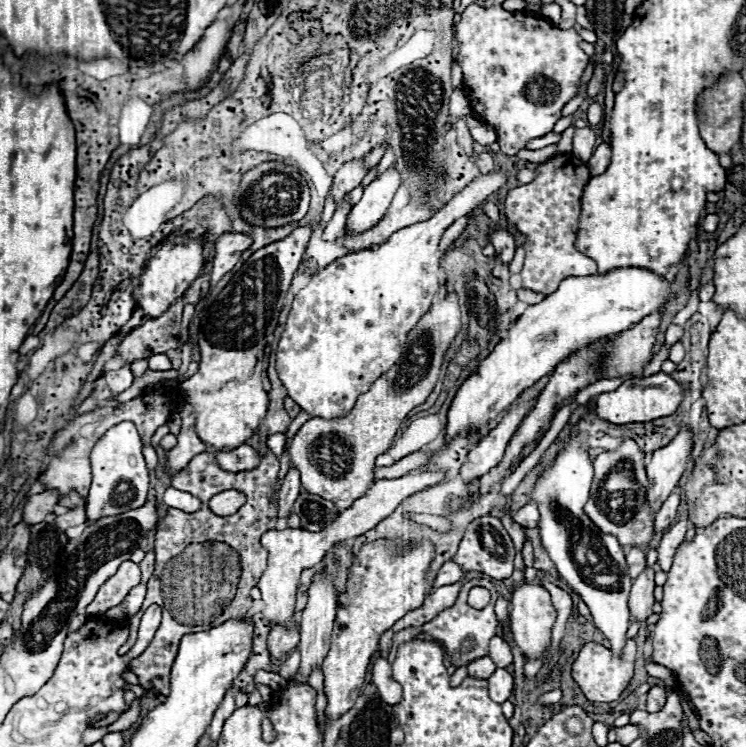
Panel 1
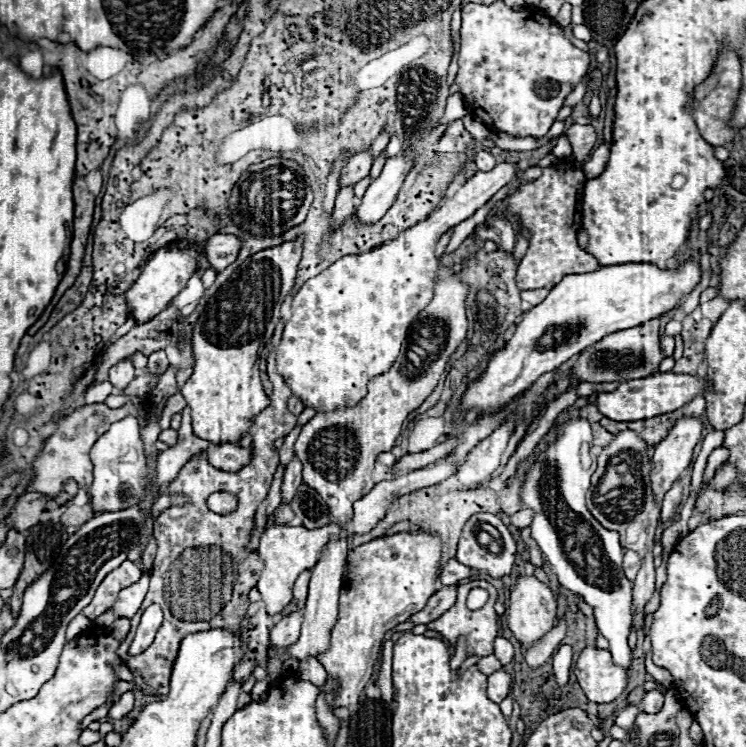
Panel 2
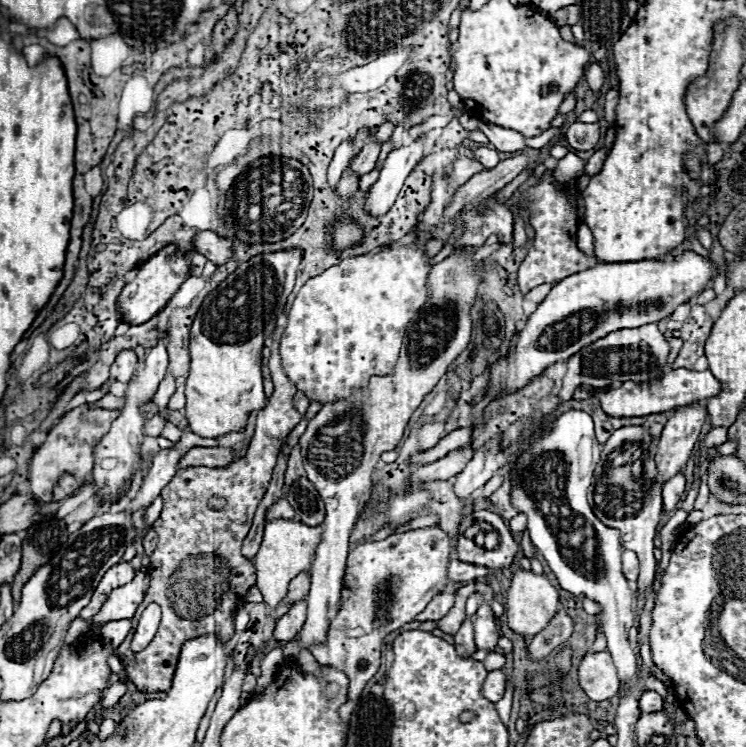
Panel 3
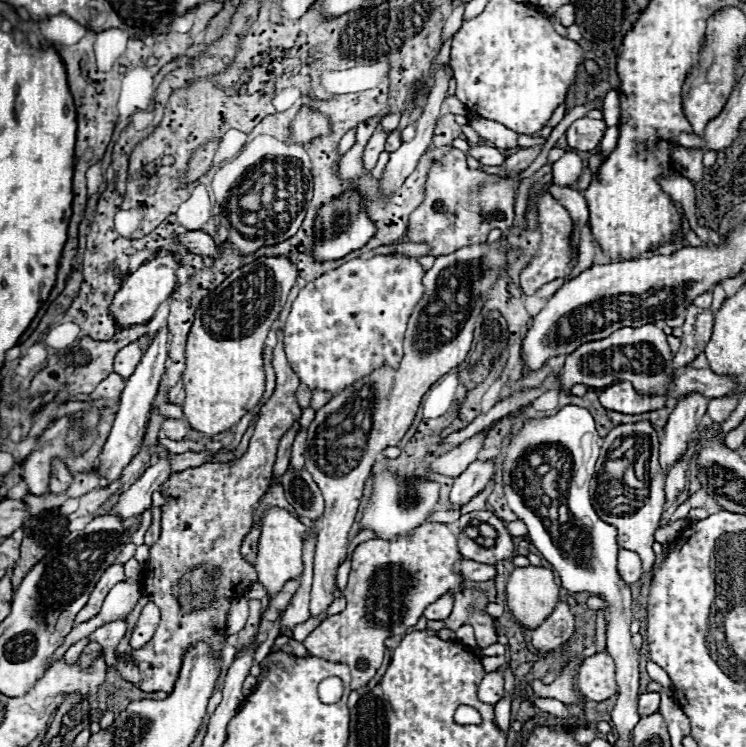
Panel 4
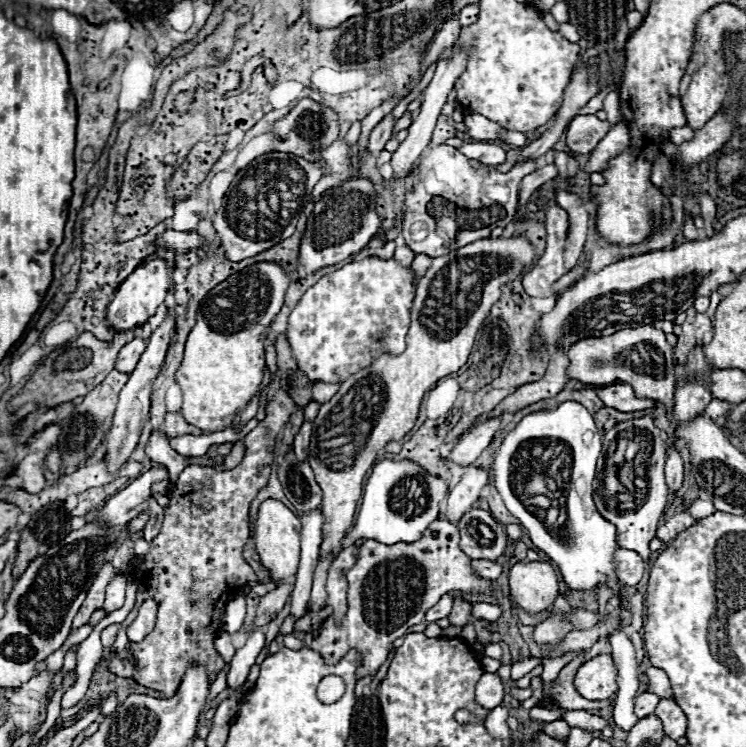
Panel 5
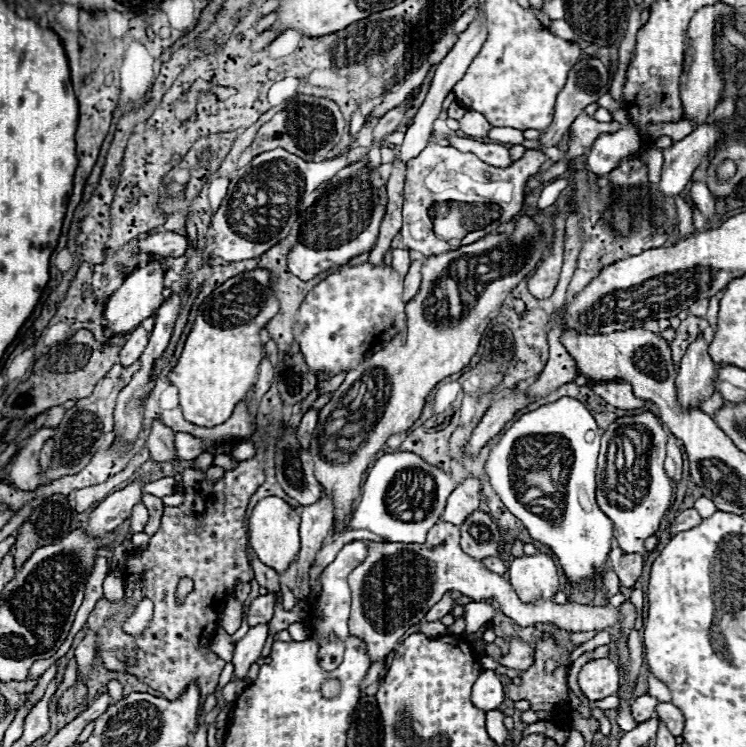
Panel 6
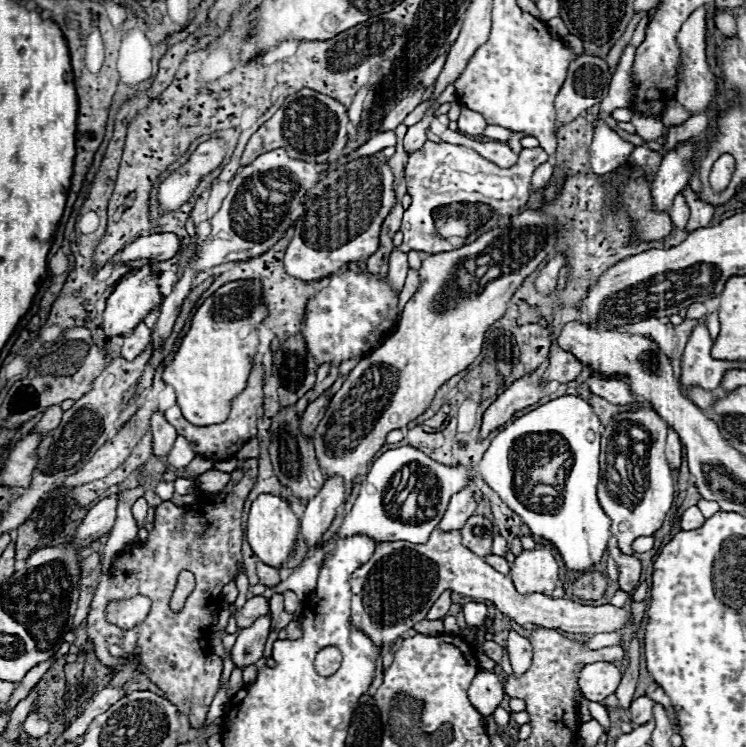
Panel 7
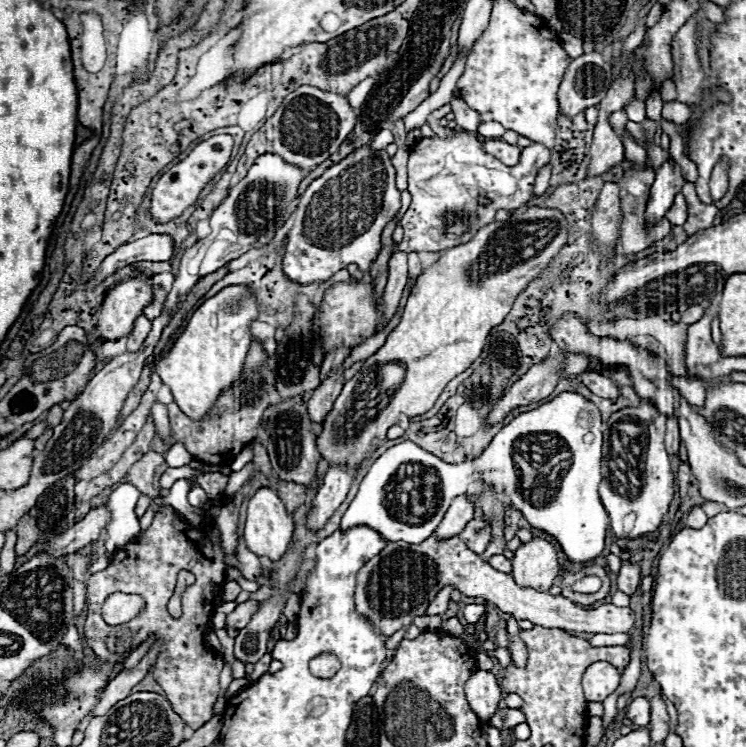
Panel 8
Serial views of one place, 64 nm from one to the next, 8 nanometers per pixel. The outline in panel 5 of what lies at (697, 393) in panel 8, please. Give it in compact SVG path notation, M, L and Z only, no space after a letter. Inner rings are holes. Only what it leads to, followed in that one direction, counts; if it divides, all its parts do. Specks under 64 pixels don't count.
M712 400L710 404L708 404L708 408L706 408L706 414L710 414L712 418L718 418L718 416L724 416L724 414L728 414L730 412L730 402L724 402L724 400Z

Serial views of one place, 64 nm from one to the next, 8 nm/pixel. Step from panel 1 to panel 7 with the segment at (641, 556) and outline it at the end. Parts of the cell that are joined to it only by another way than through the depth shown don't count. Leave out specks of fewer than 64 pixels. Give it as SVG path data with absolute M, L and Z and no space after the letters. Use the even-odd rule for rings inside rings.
M616 546L610 548L610 556L616 560L616 566L618 566L618 572L620 572L620 578L618 578L620 590L632 594L636 590L638 582L640 582L640 560L634 558L634 556L622 554Z

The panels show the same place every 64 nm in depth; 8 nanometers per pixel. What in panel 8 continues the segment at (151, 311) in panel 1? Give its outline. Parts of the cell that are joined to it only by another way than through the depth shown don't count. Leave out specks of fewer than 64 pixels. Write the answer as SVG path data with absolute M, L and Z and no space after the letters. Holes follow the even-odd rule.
M136 276L136 278L130 278L122 284L118 284L116 288L108 290L106 292L106 298L102 302L102 310L98 312L98 334L102 340L120 340L124 336L128 336L132 332L132 326L134 326L134 320L136 316L142 314L144 306L148 306L152 302L152 286L148 284L148 276Z

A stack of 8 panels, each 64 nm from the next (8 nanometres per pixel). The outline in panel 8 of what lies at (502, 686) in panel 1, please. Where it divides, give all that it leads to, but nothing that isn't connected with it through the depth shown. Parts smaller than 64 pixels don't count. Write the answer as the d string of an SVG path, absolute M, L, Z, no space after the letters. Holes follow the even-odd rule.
M478 670L474 672L474 676L470 676L464 692L470 708L482 722L488 722L494 716L498 702L502 700L502 690L498 686L496 676L484 670Z

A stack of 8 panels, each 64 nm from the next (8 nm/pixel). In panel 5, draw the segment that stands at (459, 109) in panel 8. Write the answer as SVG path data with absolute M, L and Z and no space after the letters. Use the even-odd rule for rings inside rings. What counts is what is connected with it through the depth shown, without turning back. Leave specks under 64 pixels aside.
M476 112L466 114L464 116L464 124L466 124L468 136L474 138L474 140L494 140L496 132L502 130L502 126L498 126L496 122L488 120L484 116L478 116Z

